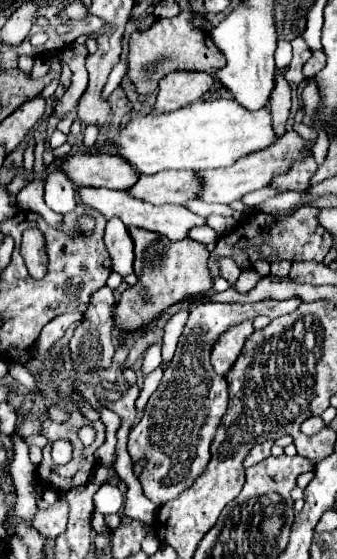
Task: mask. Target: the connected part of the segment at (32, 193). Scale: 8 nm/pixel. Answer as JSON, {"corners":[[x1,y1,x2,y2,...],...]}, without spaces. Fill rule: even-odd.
{"corners":[[45,139,37,142,34,151,35,161,33,167,35,178,31,184,28,184,16,195,16,200,18,207,41,214,49,225,56,227,63,221,63,216,50,210,44,201,44,179,48,175,47,167,43,162,45,143]]}

